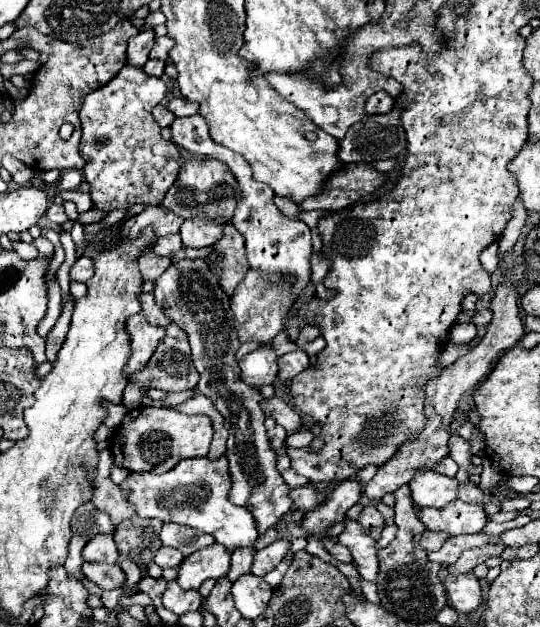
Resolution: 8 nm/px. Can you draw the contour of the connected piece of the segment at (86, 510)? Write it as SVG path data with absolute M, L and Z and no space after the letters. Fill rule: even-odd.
M85 502L79 506L79 514L77 518L73 518L71 530L73 530L73 538L69 542L69 556L65 560L65 570L81 580L79 576L79 570L83 564L81 550L85 542L95 538L97 534L113 534L115 526L107 512L101 512L91 502Z

